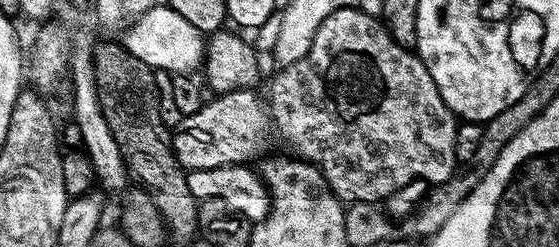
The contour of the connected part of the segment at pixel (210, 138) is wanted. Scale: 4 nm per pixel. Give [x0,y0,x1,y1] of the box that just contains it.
[171,88,269,172]

